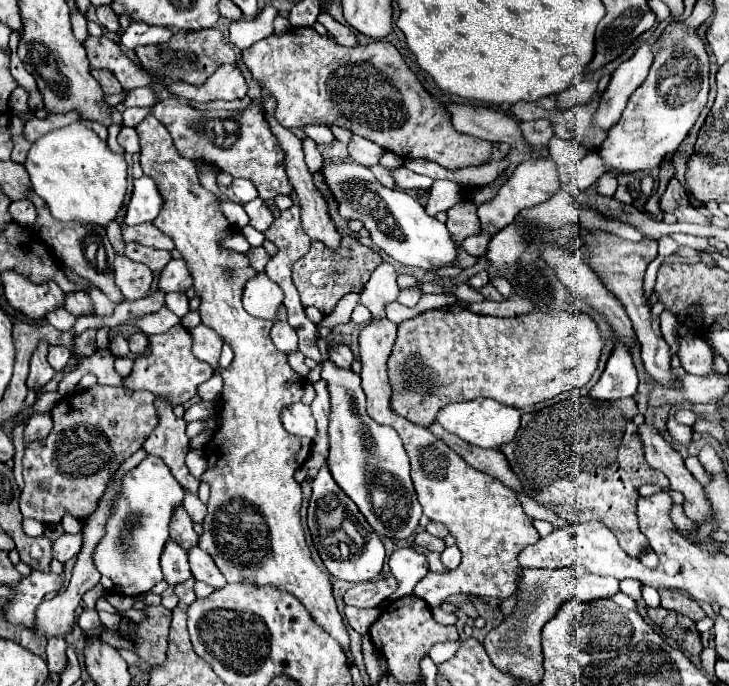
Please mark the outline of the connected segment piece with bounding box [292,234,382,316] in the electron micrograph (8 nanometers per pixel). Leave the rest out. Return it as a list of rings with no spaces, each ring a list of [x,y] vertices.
[[[342,234],[340,250],[330,250],[324,242],[312,240],[312,248],[292,266],[292,280],[300,292],[304,306],[316,306],[322,314],[330,314],[338,300],[348,292],[362,292],[372,270],[382,262],[380,254],[360,244],[352,234]]]

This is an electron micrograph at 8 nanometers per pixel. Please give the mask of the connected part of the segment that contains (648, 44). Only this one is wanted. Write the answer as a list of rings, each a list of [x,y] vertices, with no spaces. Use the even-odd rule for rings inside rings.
[[[652,38],[646,40],[630,60],[622,62],[608,84],[608,90],[604,92],[604,98],[600,102],[600,108],[596,112],[596,126],[602,130],[608,130],[622,114],[628,98],[632,92],[644,82],[648,76],[652,64]]]

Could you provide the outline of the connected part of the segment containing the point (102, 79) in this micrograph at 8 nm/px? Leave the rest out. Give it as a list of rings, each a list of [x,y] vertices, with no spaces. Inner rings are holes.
[[[92,70],[92,76],[100,82],[104,94],[118,94],[118,92],[122,92],[122,86],[120,86],[120,82],[116,80],[116,76],[112,72],[108,72],[108,70]]]

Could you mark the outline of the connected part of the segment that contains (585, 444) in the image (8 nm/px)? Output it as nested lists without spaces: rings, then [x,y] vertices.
[[[580,396],[580,398],[562,400],[562,402],[558,402],[558,404],[554,404],[554,406],[548,406],[548,408],[544,408],[544,410],[524,414],[524,416],[522,416],[522,426],[520,426],[520,430],[516,432],[516,438],[514,438],[508,446],[502,446],[500,450],[504,452],[504,456],[506,456],[508,462],[510,462],[510,468],[520,476],[524,488],[528,490],[528,494],[532,494],[532,498],[534,498],[536,502],[548,506],[550,510],[554,510],[556,514],[560,514],[560,516],[566,518],[568,522],[590,522],[590,520],[598,520],[598,522],[606,524],[606,526],[616,534],[620,546],[622,546],[632,558],[640,558],[640,554],[642,554],[644,550],[648,550],[650,544],[648,544],[648,538],[644,538],[644,534],[642,534],[640,528],[638,528],[638,516],[636,516],[636,502],[638,502],[638,496],[640,496],[640,494],[638,494],[638,486],[642,486],[642,484],[652,484],[652,482],[654,482],[654,484],[660,486],[660,488],[668,488],[668,478],[666,478],[662,472],[652,470],[650,464],[646,462],[646,458],[644,458],[644,446],[642,446],[642,440],[640,440],[640,436],[638,436],[638,426],[636,426],[634,420],[632,420],[634,414],[638,414],[638,408],[636,408],[634,398],[622,398],[622,400],[594,400],[594,398],[592,398],[592,400],[590,400],[588,396]]]

